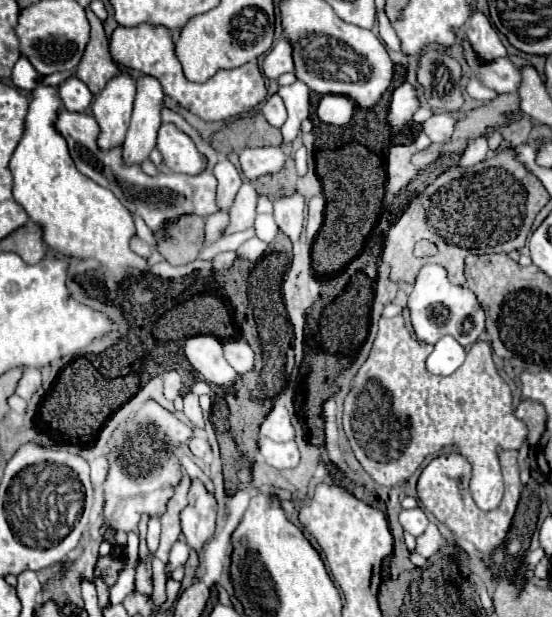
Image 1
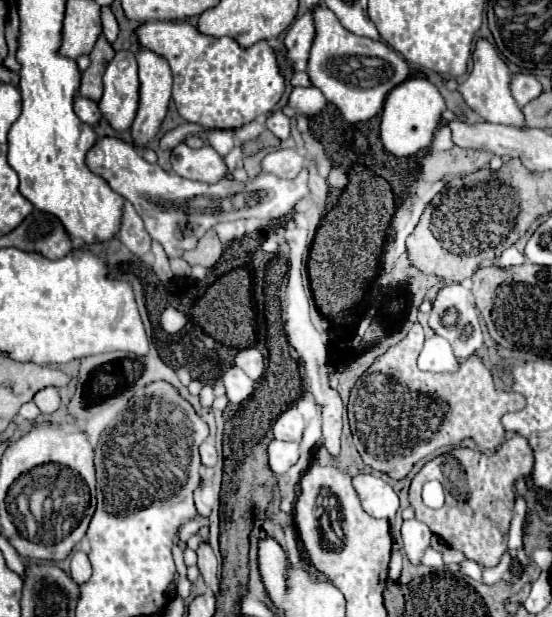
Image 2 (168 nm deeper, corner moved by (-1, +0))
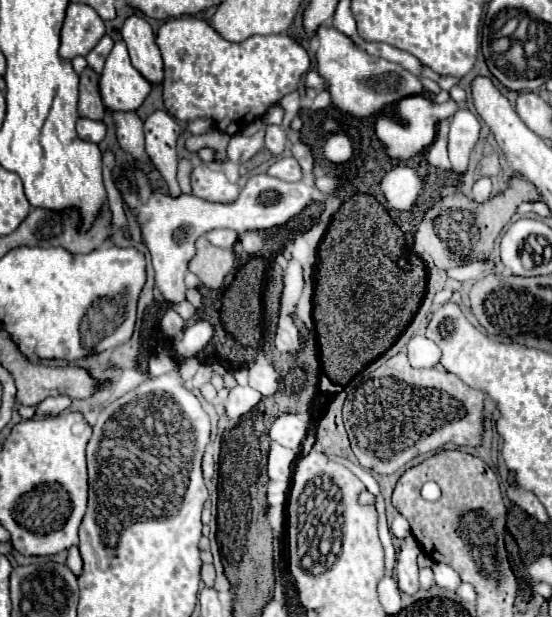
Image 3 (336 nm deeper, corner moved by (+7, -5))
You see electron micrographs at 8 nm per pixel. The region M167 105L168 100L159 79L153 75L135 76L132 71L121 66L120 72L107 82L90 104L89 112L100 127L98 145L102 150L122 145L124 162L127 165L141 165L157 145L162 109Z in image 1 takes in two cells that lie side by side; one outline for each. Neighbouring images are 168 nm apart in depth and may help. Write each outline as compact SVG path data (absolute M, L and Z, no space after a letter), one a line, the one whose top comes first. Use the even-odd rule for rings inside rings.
M125 67L92 99L89 112L100 127L102 150L122 145L134 110L136 76Z
M153 75L136 76L134 110L123 148L127 165L143 163L157 145L157 135L162 125L162 109L168 100L161 81Z

